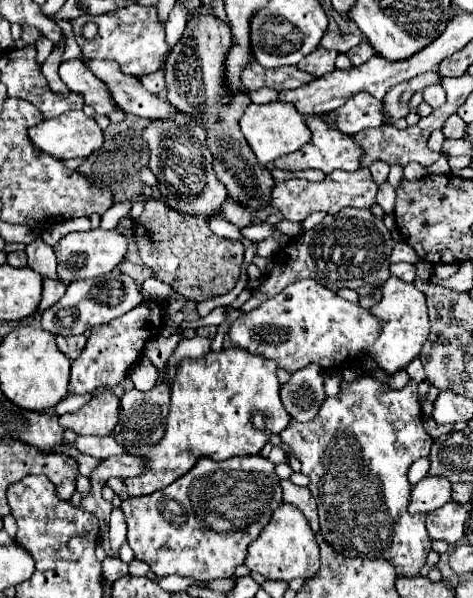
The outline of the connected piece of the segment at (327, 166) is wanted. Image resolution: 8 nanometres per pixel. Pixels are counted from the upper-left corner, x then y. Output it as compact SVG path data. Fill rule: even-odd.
M307 117L305 123L307 123L307 127L311 131L311 141L307 145L303 145L303 149L299 149L299 153L291 153L287 157L279 157L279 161L275 161L277 167L289 169L289 171L321 169L323 173L331 173L335 169L343 169L343 171L355 171L355 169L359 169L359 159L363 155L363 149L353 141L353 137L347 137L341 131L331 129L319 117Z

